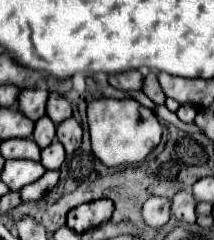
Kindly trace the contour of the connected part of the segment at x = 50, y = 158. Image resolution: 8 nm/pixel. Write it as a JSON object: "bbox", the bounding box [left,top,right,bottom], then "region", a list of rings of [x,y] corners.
{"bbox":[41,140,65,170],"region":[[[53,140],[47,148],[41,150],[41,164],[47,170],[59,170],[63,160],[65,160],[65,148],[57,140]]]}

